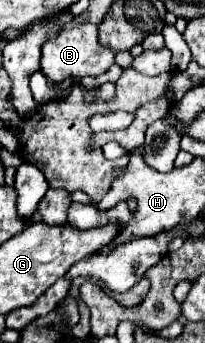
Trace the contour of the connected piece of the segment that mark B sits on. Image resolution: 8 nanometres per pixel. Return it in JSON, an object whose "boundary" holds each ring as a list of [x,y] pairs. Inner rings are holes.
{"boundary":[[[83,22],[75,28],[65,28],[63,32],[51,36],[43,44],[41,54],[41,72],[51,82],[63,82],[67,78],[83,78],[83,76],[99,76],[103,74],[111,64],[115,62],[115,52],[109,48],[103,48],[97,42],[97,24]]]}

